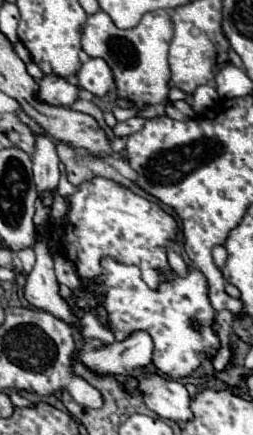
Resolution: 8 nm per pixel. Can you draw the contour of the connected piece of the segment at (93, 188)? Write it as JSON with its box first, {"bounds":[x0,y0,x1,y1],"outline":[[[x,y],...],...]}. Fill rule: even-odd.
{"bounds":[64,179,176,289],"outline":[[[90,179],[70,199],[68,219],[64,223],[64,257],[78,267],[82,279],[100,275],[100,259],[110,255],[120,263],[130,263],[142,269],[148,287],[156,289],[160,283],[160,271],[168,271],[166,247],[176,233],[176,221],[160,209],[158,203],[146,201],[140,195],[124,189],[110,179]]]}

